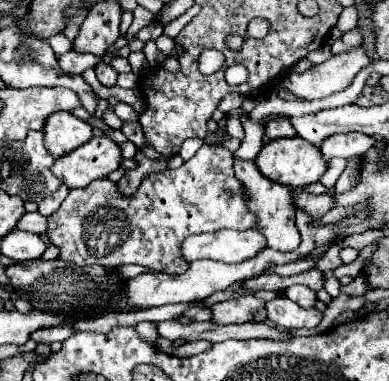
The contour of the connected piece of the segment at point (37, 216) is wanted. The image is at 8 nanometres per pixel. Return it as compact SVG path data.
M39 211L25 213L19 219L19 225L17 227L23 229L23 231L31 231L31 233L37 233L37 235L45 235L45 231L47 231L47 217L41 215Z

